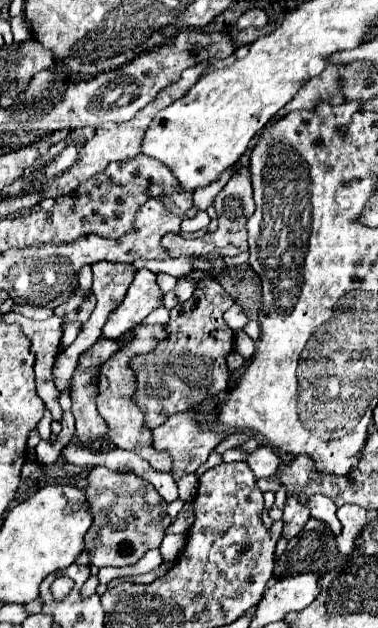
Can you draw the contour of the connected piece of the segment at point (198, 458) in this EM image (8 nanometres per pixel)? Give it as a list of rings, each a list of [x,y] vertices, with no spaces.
[[[182,412],[182,414],[176,414],[172,416],[170,420],[166,420],[162,426],[154,428],[152,430],[152,446],[156,450],[166,450],[172,458],[172,474],[174,478],[178,480],[180,476],[184,474],[190,474],[190,472],[196,472],[196,468],[200,464],[204,464],[210,456],[210,452],[216,448],[218,442],[222,442],[226,436],[224,434],[216,434],[212,432],[206,422],[202,424],[196,424],[196,416],[192,412]]]

